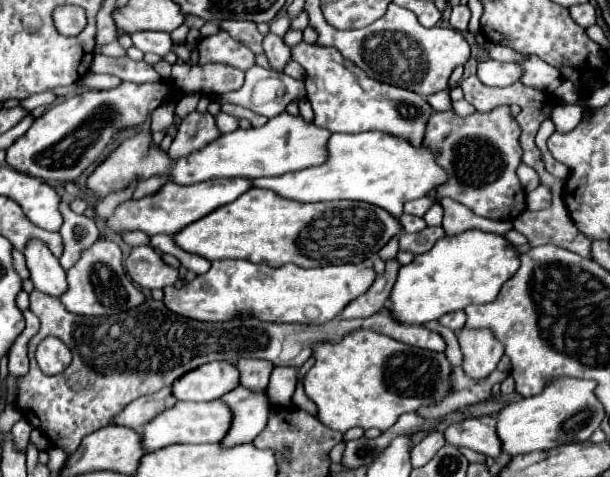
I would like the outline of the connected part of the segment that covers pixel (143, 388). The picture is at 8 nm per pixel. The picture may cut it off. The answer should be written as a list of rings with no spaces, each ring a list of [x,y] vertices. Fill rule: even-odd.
[[[40,290],[30,292],[30,310],[40,318],[40,330],[28,342],[30,372],[18,378],[16,404],[36,430],[42,428],[42,434],[52,442],[52,446],[62,446],[68,454],[80,446],[84,436],[108,426],[110,420],[132,400],[154,394],[164,386],[172,386],[174,380],[206,362],[224,360],[236,364],[240,358],[260,358],[274,362],[274,366],[300,368],[310,358],[312,344],[324,340],[336,342],[342,334],[356,328],[388,334],[398,342],[432,352],[446,350],[446,342],[438,332],[422,326],[404,326],[390,318],[388,312],[356,320],[334,318],[332,322],[324,322],[324,326],[276,324],[260,322],[258,318],[196,322],[192,318],[172,314],[164,302],[146,300],[142,306],[112,316],[76,316],[68,314],[58,298]],[[46,336],[60,338],[74,356],[72,364],[62,374],[46,376],[34,360],[34,350]]]

